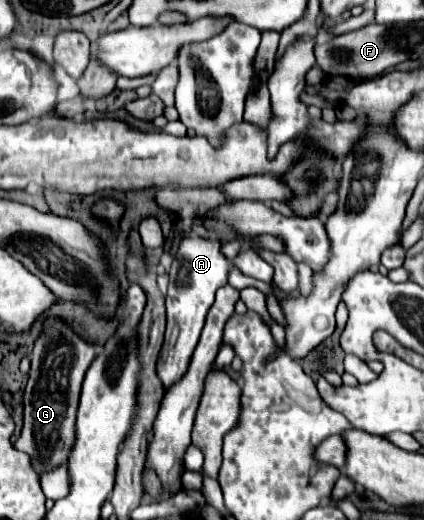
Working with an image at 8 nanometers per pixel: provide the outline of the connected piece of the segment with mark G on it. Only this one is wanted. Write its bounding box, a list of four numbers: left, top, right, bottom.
[16,318,94,478]

